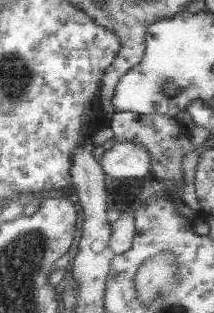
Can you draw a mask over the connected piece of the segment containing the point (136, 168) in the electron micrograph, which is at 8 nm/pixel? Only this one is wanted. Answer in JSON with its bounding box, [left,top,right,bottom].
[100,142,153,178]

